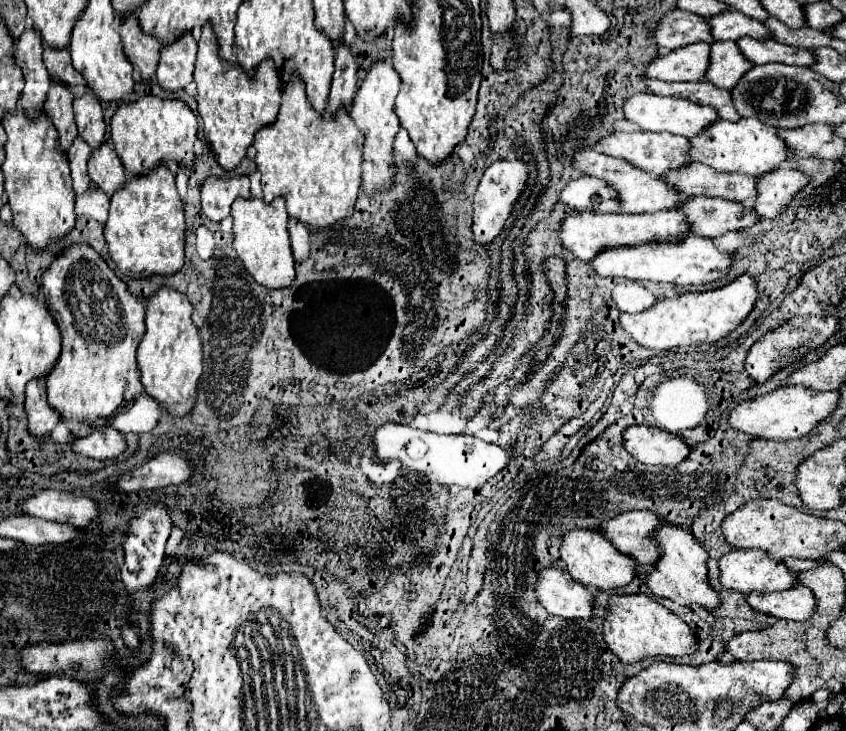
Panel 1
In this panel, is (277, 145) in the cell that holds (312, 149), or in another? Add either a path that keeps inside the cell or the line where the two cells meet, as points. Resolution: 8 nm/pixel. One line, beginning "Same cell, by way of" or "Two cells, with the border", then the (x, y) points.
Same cell, by way of (300, 144)

